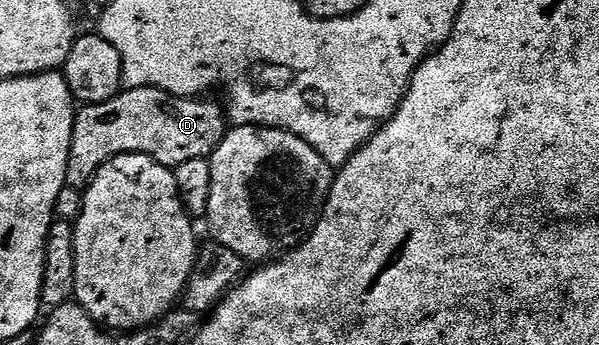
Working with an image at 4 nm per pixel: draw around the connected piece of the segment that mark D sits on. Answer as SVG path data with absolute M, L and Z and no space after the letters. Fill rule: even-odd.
M131 87L129 89L123 89L118 92L116 97L112 97L108 101L103 103L91 103L83 106L81 110L74 116L74 132L72 133L72 145L70 146L70 156L68 157L68 169L66 170L66 186L77 187L79 189L85 189L90 186L91 181L94 179L95 173L102 168L105 163L110 159L114 159L117 155L147 155L156 160L160 165L164 165L168 168L176 168L180 165L184 165L184 161L196 161L197 159L209 159L211 153L213 153L220 141L224 138L228 130L228 115L218 103L209 103L209 98L206 97L183 97L181 95L169 95L166 91L161 91L155 87Z

